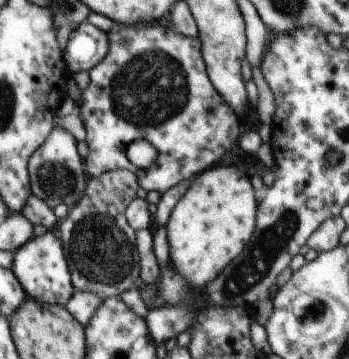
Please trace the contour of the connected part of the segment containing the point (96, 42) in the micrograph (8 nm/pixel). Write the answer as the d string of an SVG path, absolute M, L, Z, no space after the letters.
M88 21L81 23L69 37L64 61L69 73L89 72L109 52L108 36Z

